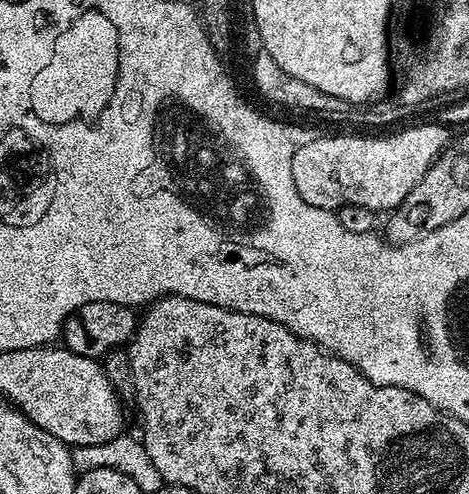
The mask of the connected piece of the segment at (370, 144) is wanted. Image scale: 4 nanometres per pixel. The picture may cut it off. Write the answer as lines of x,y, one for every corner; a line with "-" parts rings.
440,122
421,123
406,131
377,133
375,140
332,139
310,143
293,163
295,189
307,205
336,212
343,205
363,205
378,213
388,213
399,206
419,185
423,173
451,142
450,128

